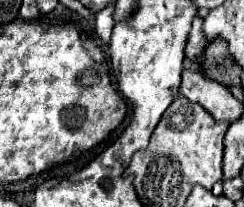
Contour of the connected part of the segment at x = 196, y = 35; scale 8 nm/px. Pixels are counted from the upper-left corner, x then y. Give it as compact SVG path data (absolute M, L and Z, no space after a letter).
M196 16L194 22L192 22L188 44L186 44L186 58L188 60L198 60L198 56L204 52L206 44L208 44L208 40L202 36L202 18Z

